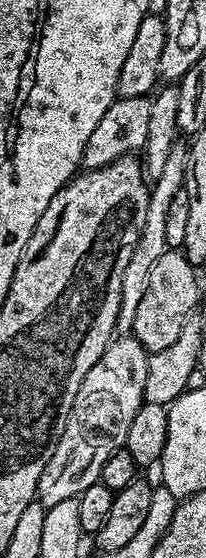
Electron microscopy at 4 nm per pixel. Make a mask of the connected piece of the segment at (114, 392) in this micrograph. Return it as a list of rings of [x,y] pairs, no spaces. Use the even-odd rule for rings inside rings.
[[[122,334],[111,339],[96,366],[88,370],[84,382],[80,382],[80,390],[76,390],[60,442],[56,442],[56,450],[52,458],[48,458],[48,466],[44,466],[44,474],[40,474],[36,500],[43,508],[56,506],[56,502],[77,500],[88,486],[99,483],[104,462],[125,445],[128,426],[132,426],[136,410],[140,410],[146,399],[144,382],[149,361],[146,347],[132,334]]]

